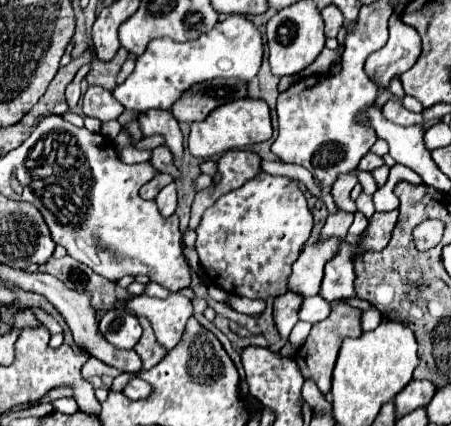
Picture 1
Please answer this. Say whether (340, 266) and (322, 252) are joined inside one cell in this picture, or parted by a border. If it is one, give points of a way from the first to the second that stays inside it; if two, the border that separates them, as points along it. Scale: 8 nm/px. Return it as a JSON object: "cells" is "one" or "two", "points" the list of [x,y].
{"cells":"two","points":[[319,295],[324,275],[324,268],[332,258],[335,258],[338,255],[342,242],[345,242],[347,239]]}

